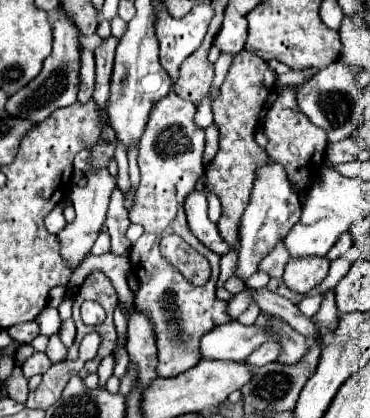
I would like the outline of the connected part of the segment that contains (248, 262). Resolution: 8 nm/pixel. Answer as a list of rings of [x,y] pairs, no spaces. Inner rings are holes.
[[[268,162],[264,168],[258,170],[258,178],[254,184],[254,192],[250,196],[250,204],[242,216],[240,224],[240,250],[238,250],[238,270],[236,274],[246,280],[250,274],[256,272],[256,266],[264,256],[268,256],[274,246],[284,240],[290,232],[290,228],[298,222],[298,216],[302,212],[302,206],[298,202],[298,196],[290,188],[286,180],[286,172],[282,172],[280,164]]]

